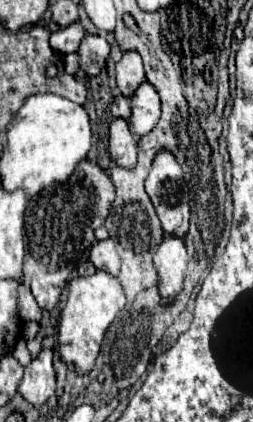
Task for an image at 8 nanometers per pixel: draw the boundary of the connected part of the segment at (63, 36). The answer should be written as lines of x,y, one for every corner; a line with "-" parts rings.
75,21
69,27
63,27
63,29
55,31
55,33
51,33
49,43
59,53
67,55
67,53
75,53
79,49
79,43
81,43
83,35
85,35
85,29
81,27
79,21

